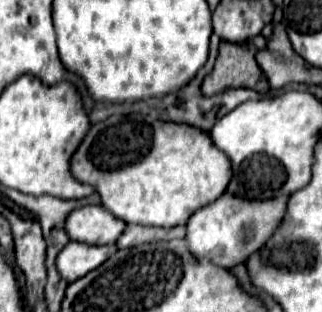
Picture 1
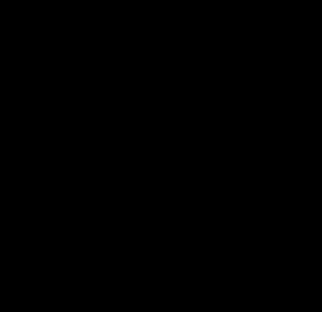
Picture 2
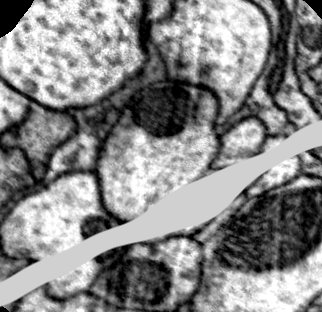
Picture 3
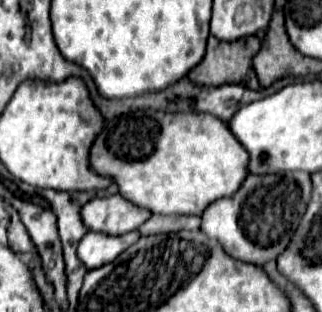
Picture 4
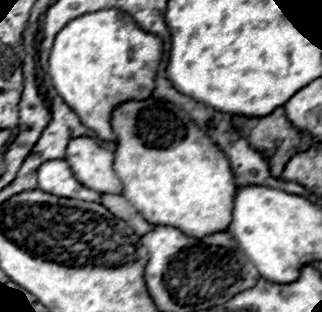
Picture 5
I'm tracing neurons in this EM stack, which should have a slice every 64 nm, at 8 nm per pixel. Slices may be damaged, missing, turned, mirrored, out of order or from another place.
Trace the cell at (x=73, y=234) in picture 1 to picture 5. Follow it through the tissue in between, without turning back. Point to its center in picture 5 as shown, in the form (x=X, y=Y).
(x=91, y=165)

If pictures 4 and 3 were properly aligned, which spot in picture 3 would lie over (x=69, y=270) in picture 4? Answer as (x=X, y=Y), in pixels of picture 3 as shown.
(x=308, y=163)

